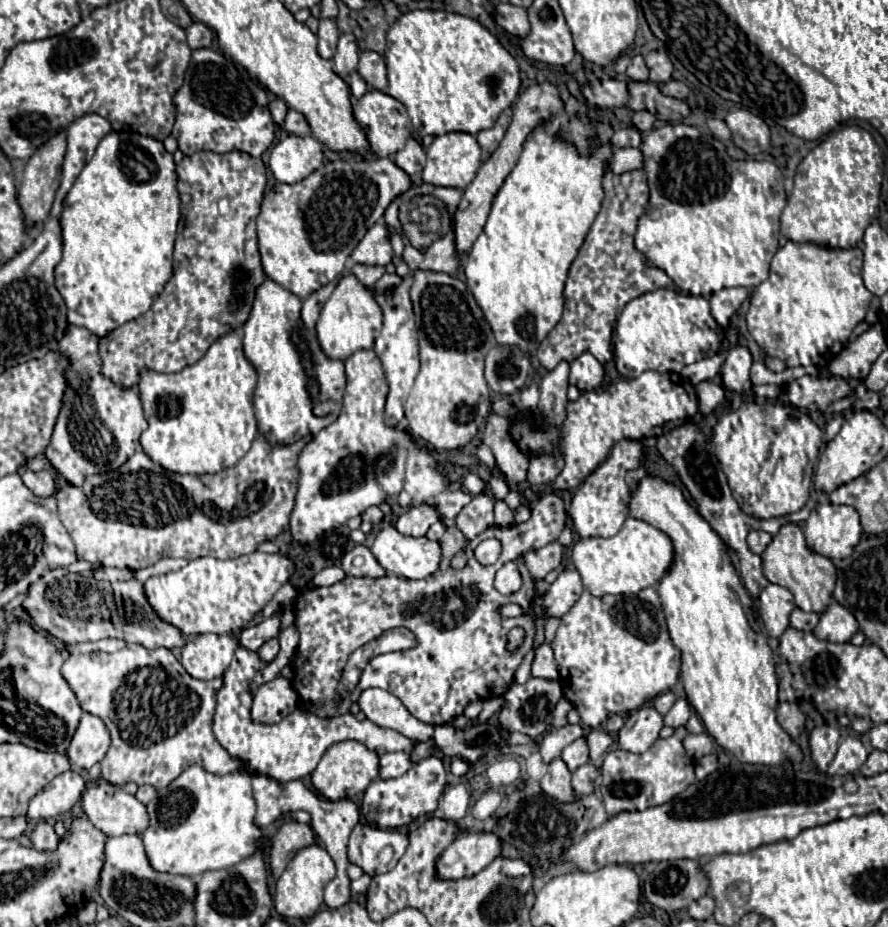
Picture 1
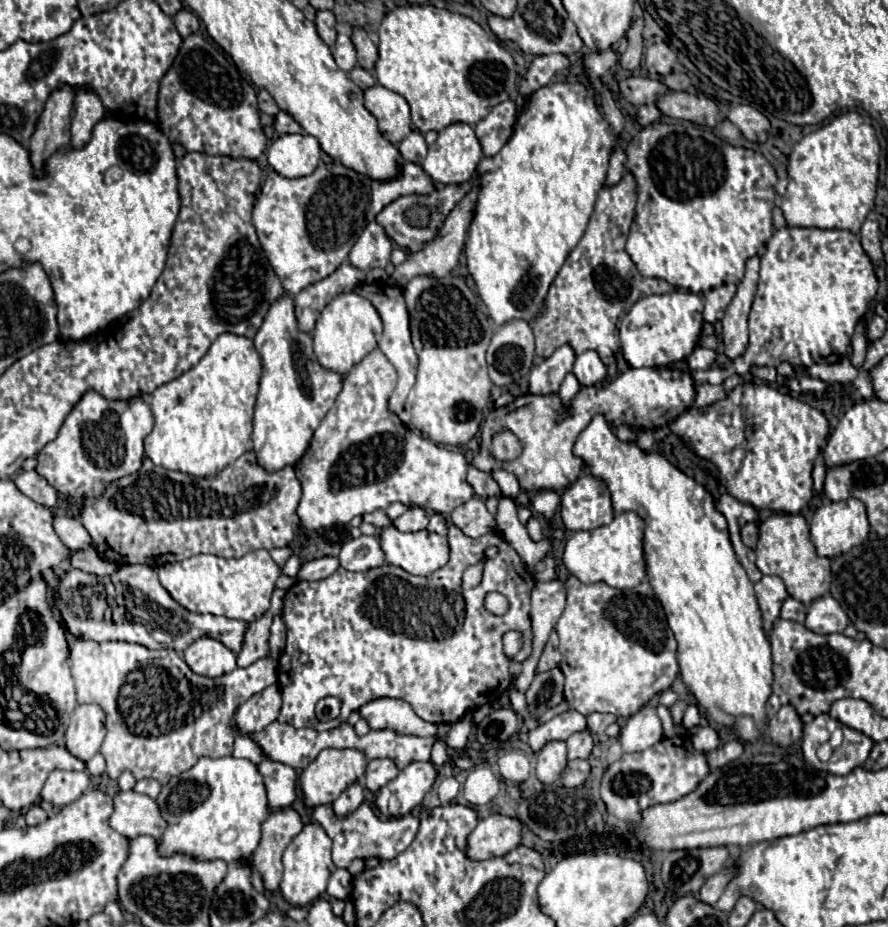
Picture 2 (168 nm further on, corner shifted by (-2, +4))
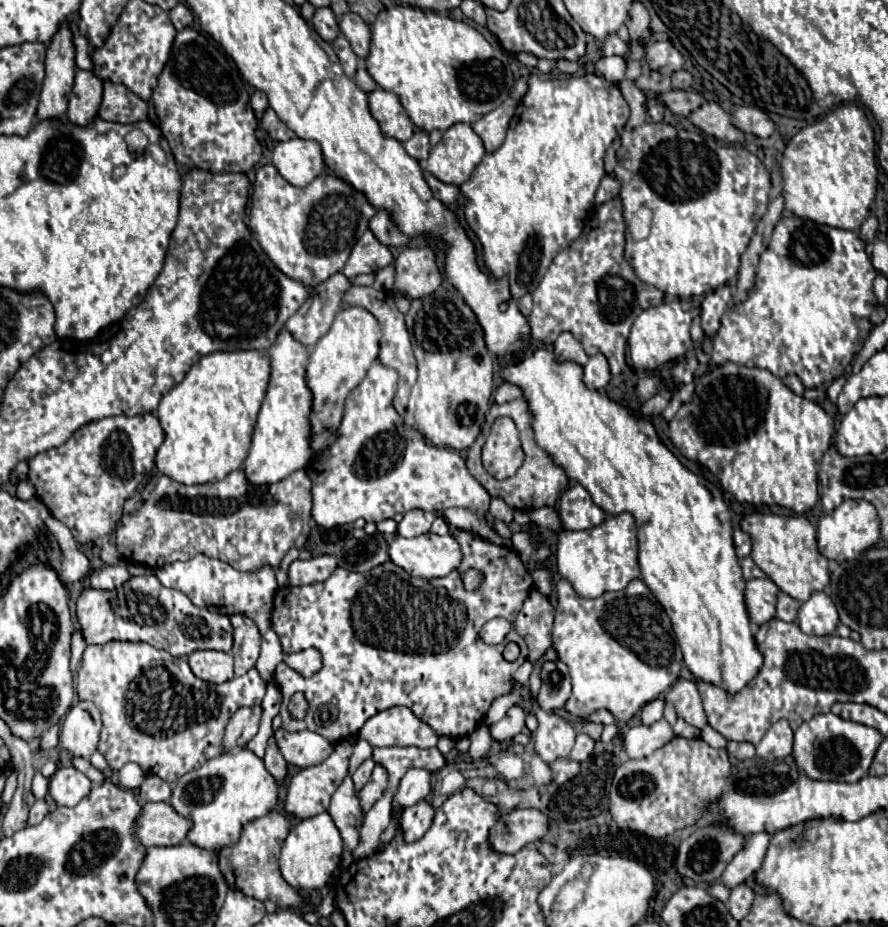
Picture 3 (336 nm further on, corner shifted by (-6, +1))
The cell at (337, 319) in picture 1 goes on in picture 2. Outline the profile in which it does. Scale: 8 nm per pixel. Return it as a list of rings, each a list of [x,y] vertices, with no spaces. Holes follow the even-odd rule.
[[[353,290],[337,294],[325,306],[325,310],[321,312],[321,316],[317,320],[317,326],[313,332],[315,356],[323,368],[335,370],[345,376],[357,362],[363,360],[363,356],[367,356],[373,348],[377,348],[379,332],[383,332],[381,316],[367,298],[355,294]]]

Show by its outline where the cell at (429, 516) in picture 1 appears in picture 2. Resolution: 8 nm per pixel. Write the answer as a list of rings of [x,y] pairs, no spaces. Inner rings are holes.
[[[419,506],[409,507],[405,514],[401,514],[397,520],[393,520],[393,524],[401,532],[417,532],[417,530],[427,528],[429,514]]]

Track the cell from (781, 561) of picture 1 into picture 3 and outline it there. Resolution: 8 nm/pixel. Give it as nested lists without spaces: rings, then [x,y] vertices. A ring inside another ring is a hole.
[[[751,513],[741,519],[741,529],[751,537],[753,561],[783,593],[797,601],[805,601],[813,591],[823,591],[829,585],[827,559],[819,553],[815,527],[805,517]]]

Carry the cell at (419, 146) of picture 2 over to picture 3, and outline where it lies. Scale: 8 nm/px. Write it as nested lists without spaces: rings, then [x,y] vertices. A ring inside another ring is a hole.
[[[415,131],[413,137],[403,143],[403,147],[405,147],[405,151],[407,151],[411,157],[415,157],[417,161],[423,163],[423,161],[427,159],[427,155],[429,155],[429,149],[431,149],[431,145],[429,145],[429,135],[427,135],[425,131]]]

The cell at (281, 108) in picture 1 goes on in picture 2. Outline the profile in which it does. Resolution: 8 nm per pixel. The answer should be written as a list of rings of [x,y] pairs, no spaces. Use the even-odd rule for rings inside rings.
[[[259,90],[259,110],[269,116],[275,116],[279,112],[273,96],[269,96],[269,92],[265,92],[265,90]]]

